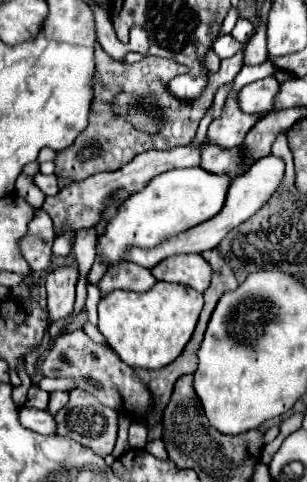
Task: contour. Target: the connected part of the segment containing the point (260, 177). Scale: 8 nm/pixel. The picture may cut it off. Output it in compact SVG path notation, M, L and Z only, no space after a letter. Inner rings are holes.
M265 156L265 158L257 160L243 176L239 176L231 182L225 206L217 216L213 216L211 220L207 220L199 226L189 228L189 232L181 232L181 236L173 236L173 240L165 240L165 244L159 244L157 248L129 248L129 262L135 262L145 268L153 268L155 264L159 264L161 260L165 260L173 254L193 254L193 252L205 252L205 250L215 248L227 232L231 232L241 222L251 218L271 198L271 194L277 190L277 184L281 182L283 170L285 170L285 164L281 158Z

